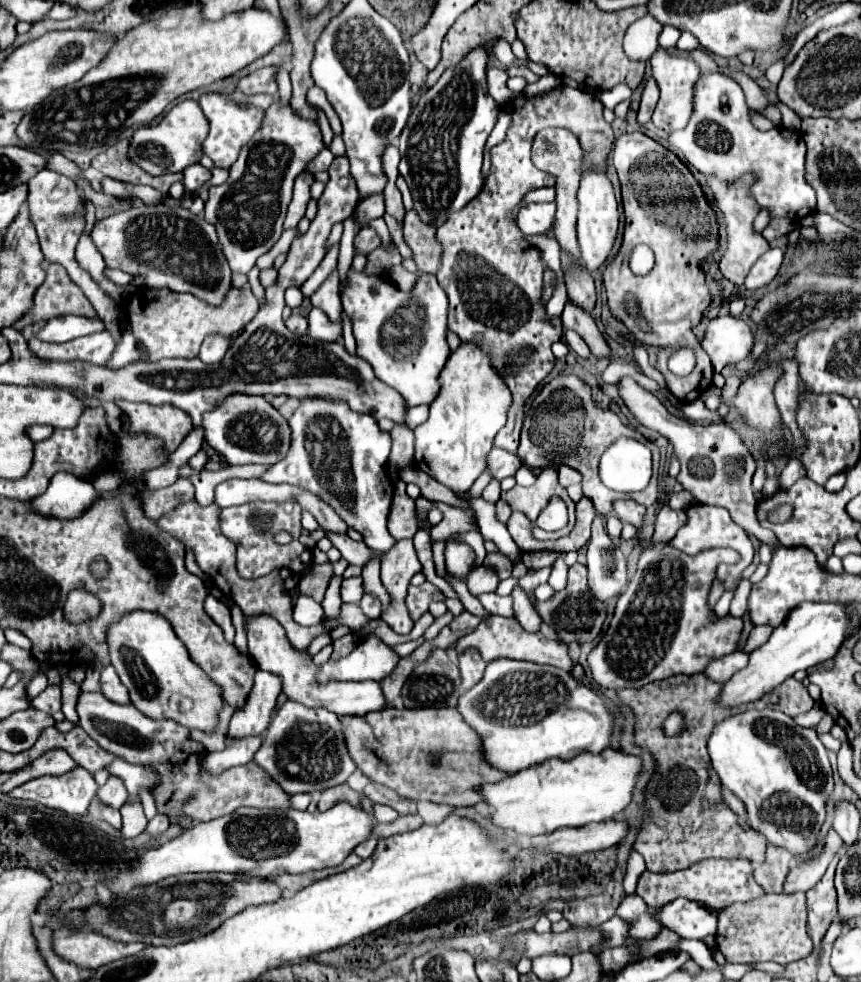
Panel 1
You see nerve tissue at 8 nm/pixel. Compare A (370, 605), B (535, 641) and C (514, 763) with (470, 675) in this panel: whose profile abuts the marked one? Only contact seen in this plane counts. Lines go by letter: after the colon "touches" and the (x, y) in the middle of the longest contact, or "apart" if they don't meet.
A: apart
B: touches (477, 649)
C: touches (478, 681)

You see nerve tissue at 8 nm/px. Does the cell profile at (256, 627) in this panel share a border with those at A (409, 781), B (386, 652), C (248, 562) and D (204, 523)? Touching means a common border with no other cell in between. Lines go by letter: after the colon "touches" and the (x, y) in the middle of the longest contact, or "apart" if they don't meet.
A: touches (364, 713)
B: touches (342, 680)
C: apart
D: touches (281, 625)

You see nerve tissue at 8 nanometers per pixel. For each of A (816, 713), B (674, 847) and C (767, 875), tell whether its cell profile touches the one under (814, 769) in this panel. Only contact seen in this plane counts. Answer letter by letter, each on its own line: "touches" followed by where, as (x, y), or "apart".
A: touches (802, 725)
B: touches (709, 754)
C: touches (782, 848)

